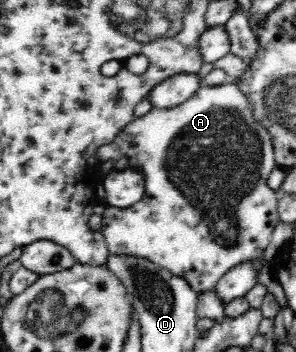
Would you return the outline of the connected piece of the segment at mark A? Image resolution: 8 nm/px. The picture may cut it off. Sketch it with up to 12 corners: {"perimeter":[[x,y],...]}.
{"perimeter":[[234,82],[99,146],[146,193],[111,255],[213,290],[277,218],[270,129]]}

